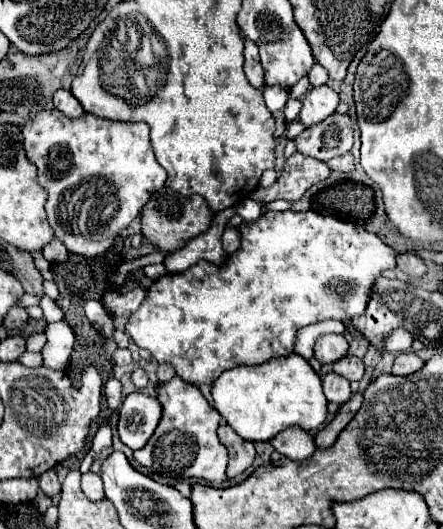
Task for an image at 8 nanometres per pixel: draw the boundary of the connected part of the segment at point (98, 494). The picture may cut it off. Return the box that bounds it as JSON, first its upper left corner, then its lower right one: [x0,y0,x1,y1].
[82,471,104,501]

